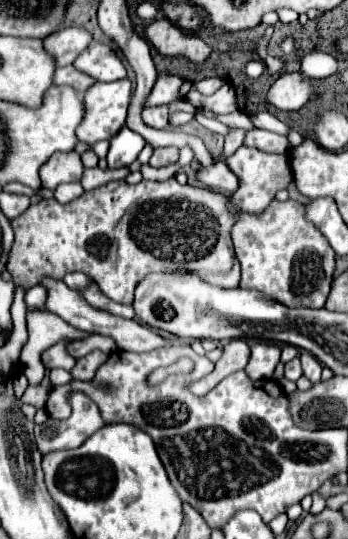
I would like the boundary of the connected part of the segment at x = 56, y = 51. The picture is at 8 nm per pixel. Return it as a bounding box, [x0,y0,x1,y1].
[44,26,94,66]

